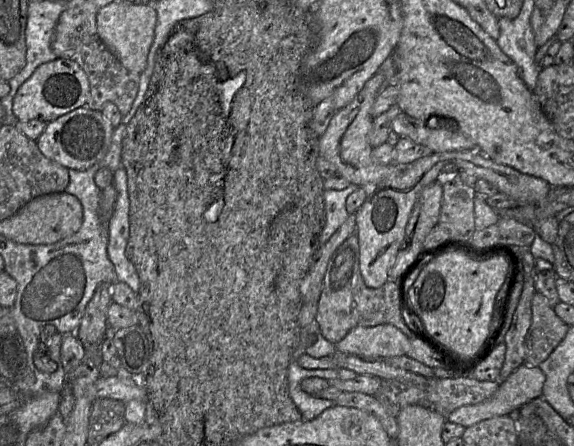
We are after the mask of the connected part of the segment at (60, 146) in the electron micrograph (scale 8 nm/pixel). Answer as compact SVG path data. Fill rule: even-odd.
M82 106L48 122L36 144L48 159L68 169L86 170L106 155L114 132L100 111Z

